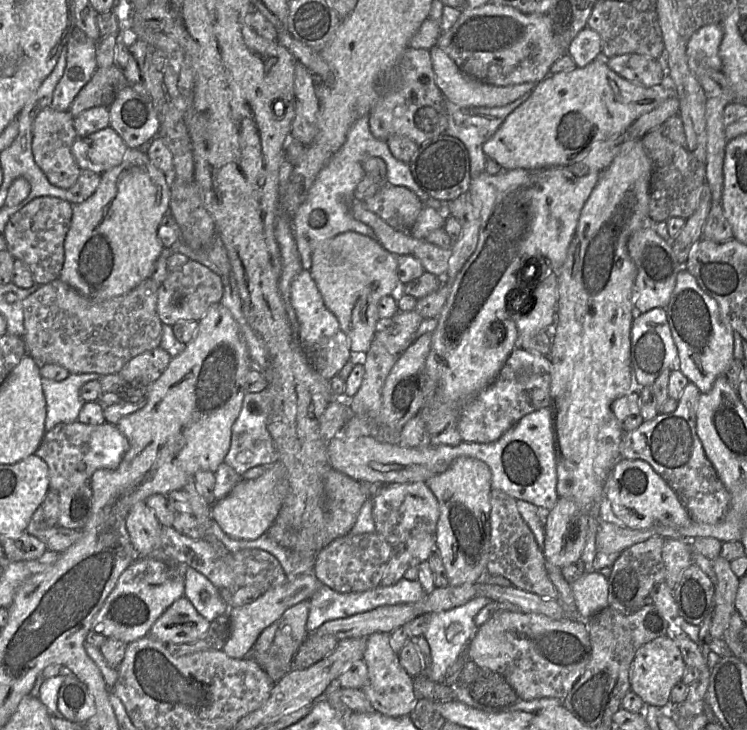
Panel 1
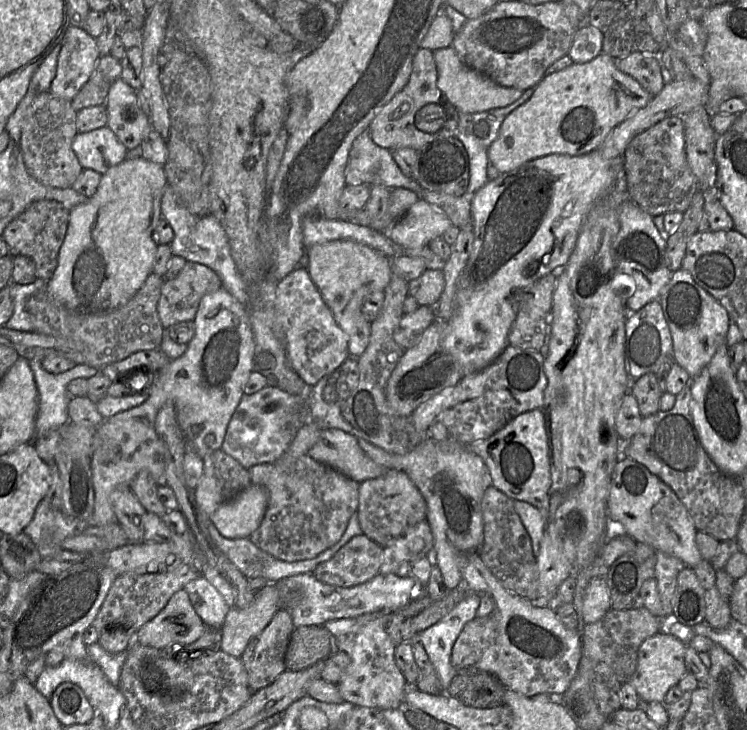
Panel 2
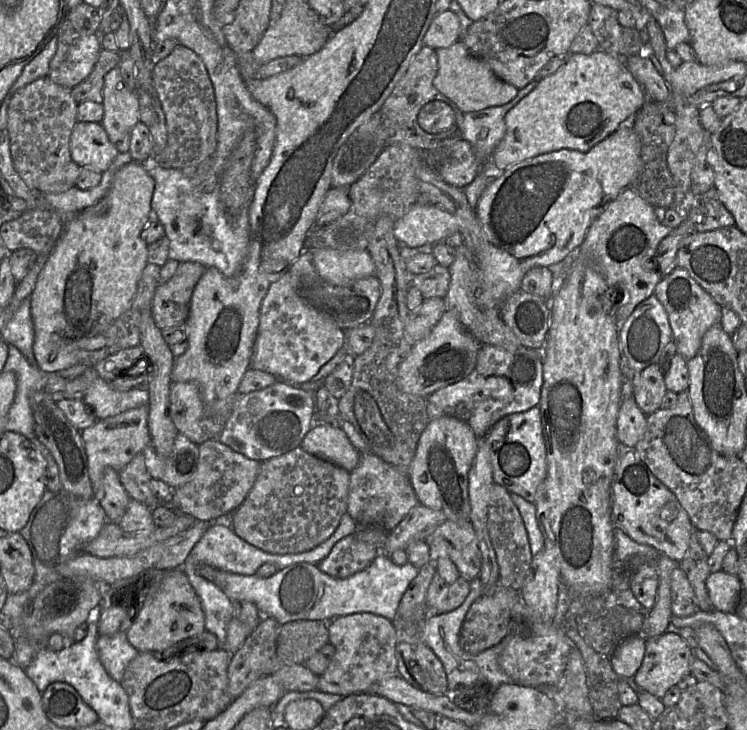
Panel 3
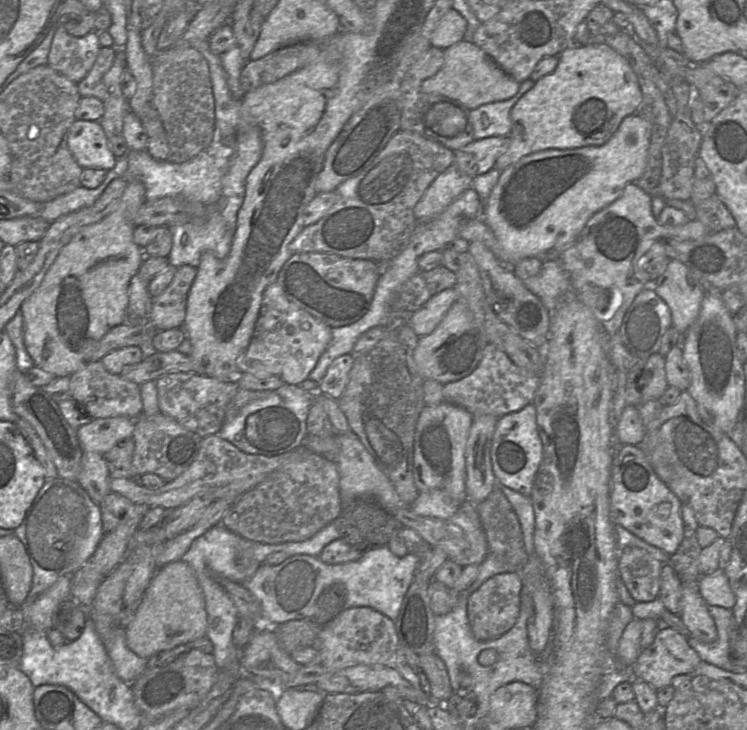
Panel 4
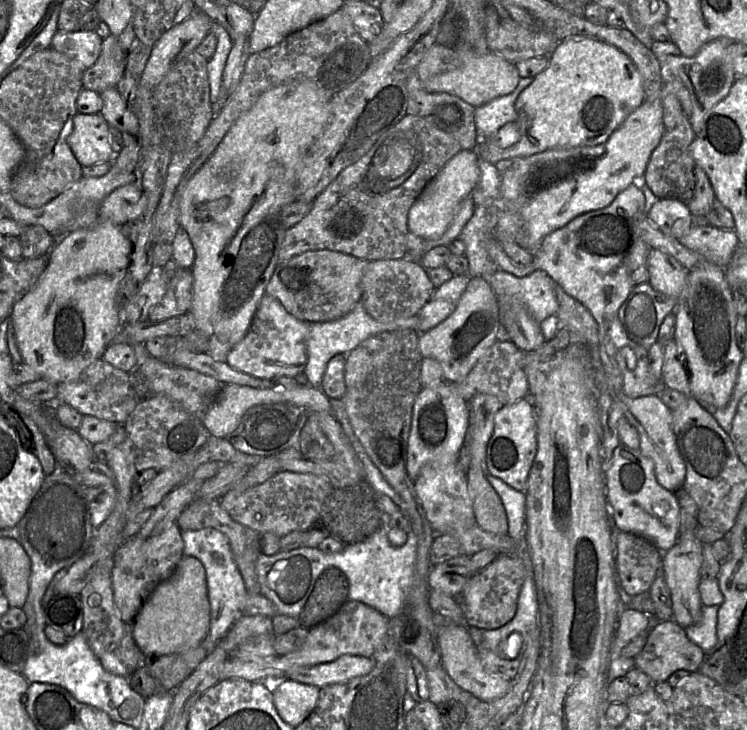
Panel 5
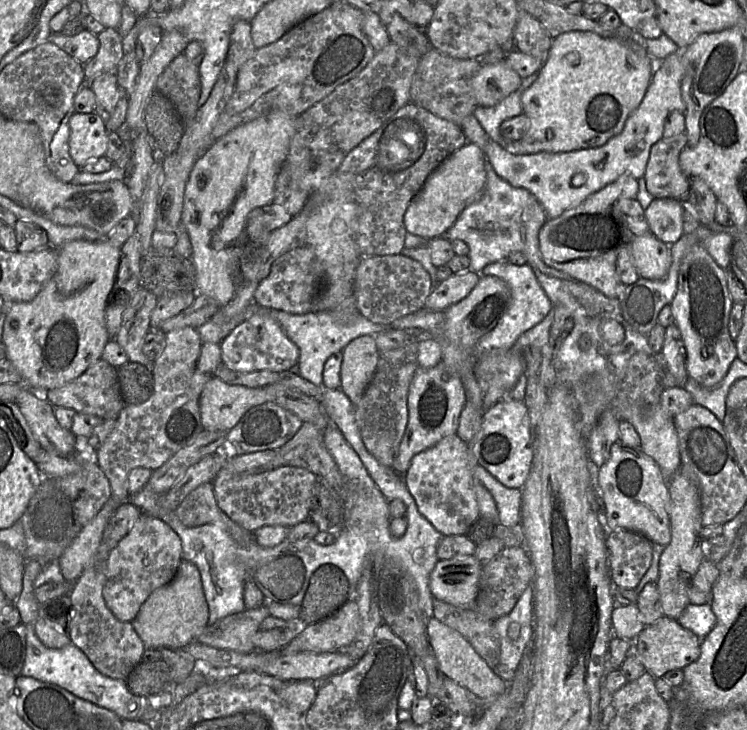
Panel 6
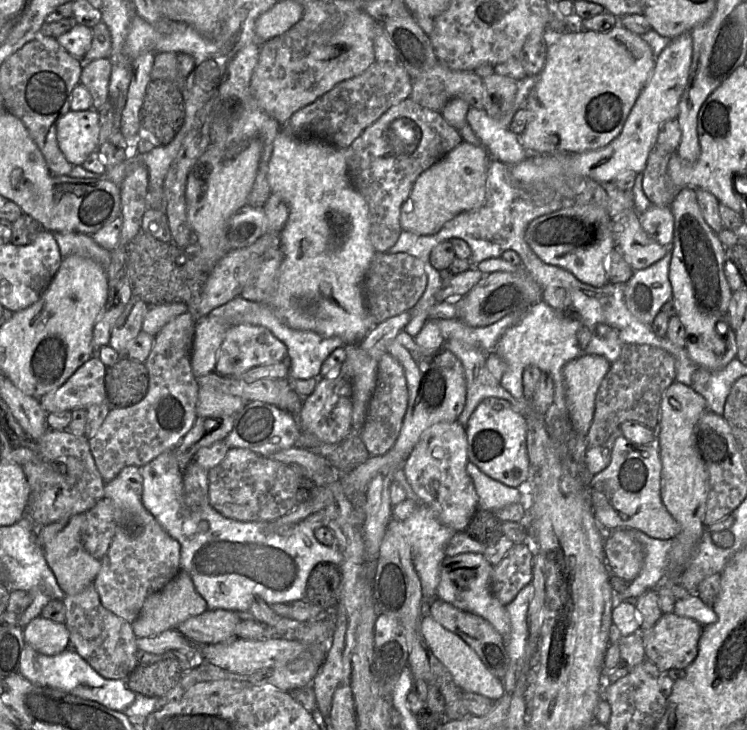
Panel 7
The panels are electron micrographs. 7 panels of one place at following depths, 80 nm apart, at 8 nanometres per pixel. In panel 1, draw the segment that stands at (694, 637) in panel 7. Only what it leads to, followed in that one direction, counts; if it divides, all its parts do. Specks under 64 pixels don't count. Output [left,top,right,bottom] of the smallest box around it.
[630,635,685,706]

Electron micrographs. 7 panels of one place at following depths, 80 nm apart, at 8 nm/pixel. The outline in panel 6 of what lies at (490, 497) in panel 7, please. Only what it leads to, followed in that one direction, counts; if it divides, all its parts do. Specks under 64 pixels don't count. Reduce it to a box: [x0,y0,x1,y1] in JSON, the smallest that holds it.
[473,465,522,527]

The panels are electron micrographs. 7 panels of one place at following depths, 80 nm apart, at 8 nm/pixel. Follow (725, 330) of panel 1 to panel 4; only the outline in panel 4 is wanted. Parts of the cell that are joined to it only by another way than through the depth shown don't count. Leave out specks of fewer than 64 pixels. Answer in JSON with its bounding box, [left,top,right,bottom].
[651,259,706,335]

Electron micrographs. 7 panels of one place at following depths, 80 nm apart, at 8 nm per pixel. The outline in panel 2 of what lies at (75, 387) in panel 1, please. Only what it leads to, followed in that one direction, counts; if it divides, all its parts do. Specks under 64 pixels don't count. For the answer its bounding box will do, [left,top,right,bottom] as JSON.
[29,360,99,437]

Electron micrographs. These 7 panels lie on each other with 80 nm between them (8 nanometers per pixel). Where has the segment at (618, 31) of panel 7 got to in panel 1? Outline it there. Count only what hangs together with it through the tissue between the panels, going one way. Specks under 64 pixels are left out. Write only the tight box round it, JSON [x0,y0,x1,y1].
[483,58,674,170]

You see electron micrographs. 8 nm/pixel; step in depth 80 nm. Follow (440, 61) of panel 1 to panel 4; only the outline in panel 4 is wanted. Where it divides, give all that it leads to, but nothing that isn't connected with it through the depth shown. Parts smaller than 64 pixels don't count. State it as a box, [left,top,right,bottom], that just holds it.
[421,40,520,110]

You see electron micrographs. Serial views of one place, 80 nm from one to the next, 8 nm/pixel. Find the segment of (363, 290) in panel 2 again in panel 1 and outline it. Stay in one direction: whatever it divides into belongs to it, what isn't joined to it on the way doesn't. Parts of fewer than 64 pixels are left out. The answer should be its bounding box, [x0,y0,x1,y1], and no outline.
[309,231,399,356]

